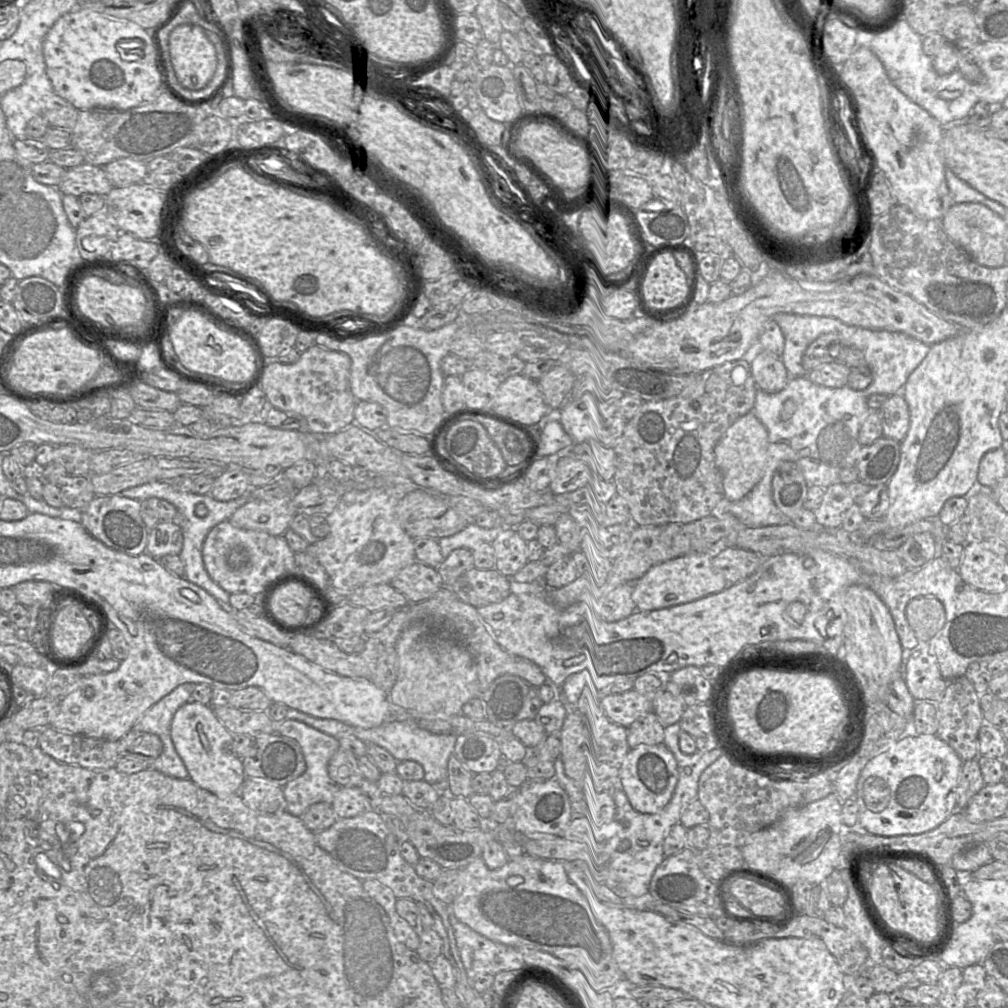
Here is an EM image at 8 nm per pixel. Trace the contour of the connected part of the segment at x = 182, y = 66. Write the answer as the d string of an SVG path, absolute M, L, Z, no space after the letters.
M181 24L168 38L170 60L179 84L200 90L214 84L218 66L217 52L205 29L198 25Z

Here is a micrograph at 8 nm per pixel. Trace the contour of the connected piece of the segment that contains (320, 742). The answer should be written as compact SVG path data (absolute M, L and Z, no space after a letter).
M285 719L276 723L275 732L296 740L306 761L305 772L282 788L286 800L286 811L300 817L312 804L319 802L332 804L335 794L341 786L330 778L328 765L332 756L340 749L339 741L333 736L293 719Z

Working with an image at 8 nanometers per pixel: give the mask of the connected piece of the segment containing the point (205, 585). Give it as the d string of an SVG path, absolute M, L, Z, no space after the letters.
M154 481L140 486L132 487L122 491L120 494L124 497L144 500L150 497L161 498L172 503L178 511L178 525L183 532L183 546L179 554L184 563L184 577L195 585L206 590L214 596L218 602L229 603L230 594L217 585L208 575L202 558L202 546L208 532L217 524L229 520L232 514L243 504L249 501L249 490L242 496L229 500L219 501L210 494L200 495L193 492L177 491L171 481Z

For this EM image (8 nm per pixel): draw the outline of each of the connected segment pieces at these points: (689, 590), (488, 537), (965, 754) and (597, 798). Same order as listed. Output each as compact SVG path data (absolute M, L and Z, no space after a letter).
M691 552L652 566L632 587L636 611L652 611L688 603L718 593L726 581L716 573L710 553Z
M470 522L464 529L456 534L443 537L438 540L441 553L443 557L446 558L453 550L457 548L472 550L478 544L492 544L492 542L503 530L503 527L507 526L497 526L491 529L486 529Z
M962 676L948 681L943 697L936 702L936 736L951 746L963 761L982 757L978 754L978 733L985 723L980 705L981 696L975 690L972 681Z
M586 764L586 773L583 781L582 791L583 791L587 808L594 822L597 825L609 824L613 820L616 813L616 805L615 805L614 799L609 793L599 792L595 789L592 778L587 770L587 764Z

